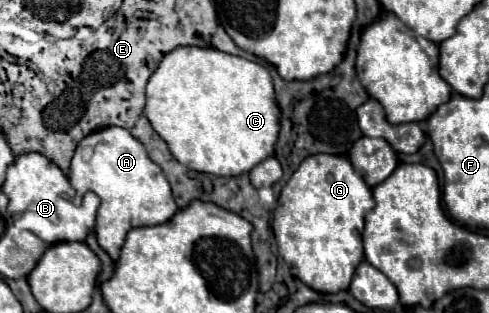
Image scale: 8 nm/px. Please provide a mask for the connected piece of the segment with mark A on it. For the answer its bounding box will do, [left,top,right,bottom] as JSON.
[69,126,179,262]

